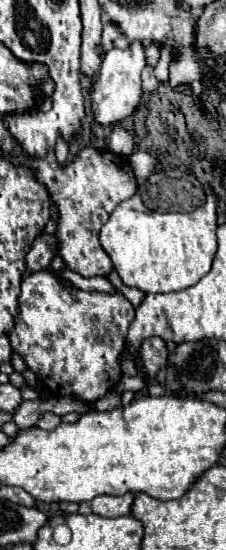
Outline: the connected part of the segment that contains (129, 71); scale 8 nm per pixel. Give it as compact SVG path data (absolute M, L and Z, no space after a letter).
M132 41L126 49L112 49L110 53L106 53L100 67L100 79L96 81L96 87L92 91L92 111L100 125L112 125L132 115L142 95L140 71L144 69L144 65L144 45L140 41Z

